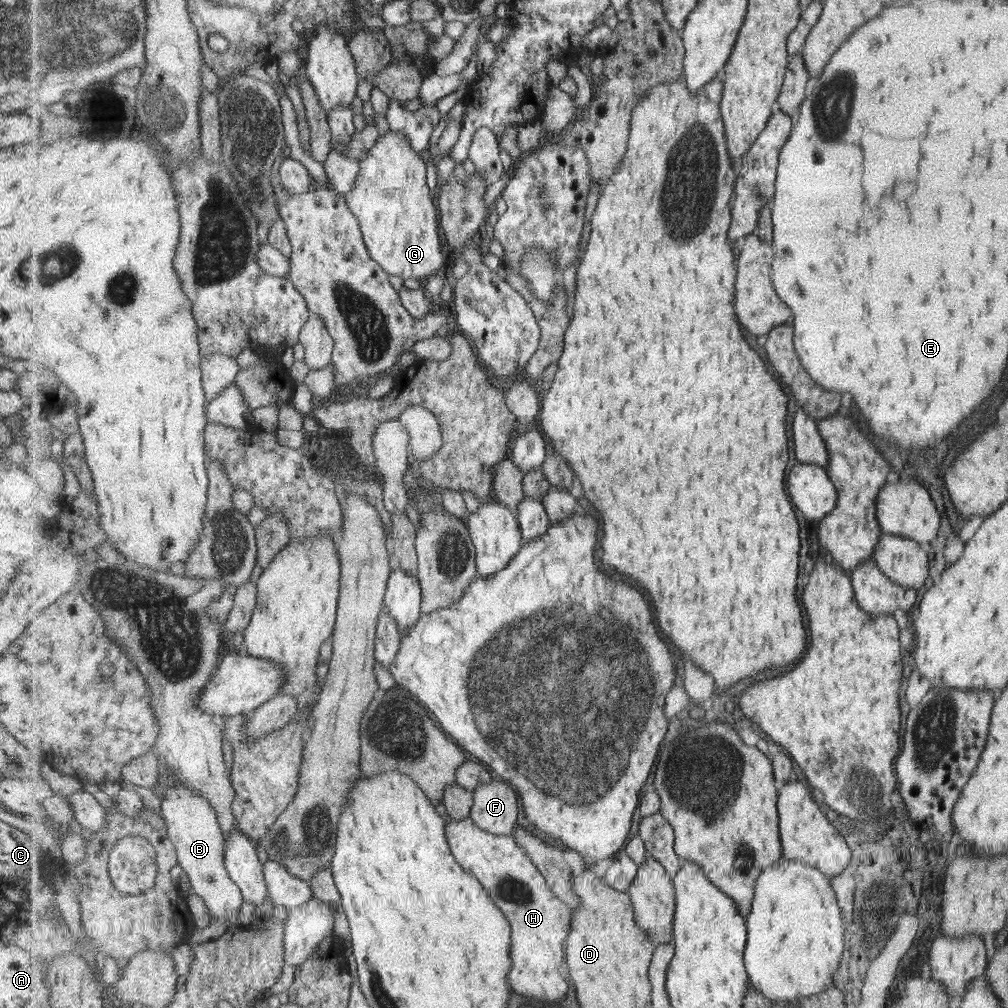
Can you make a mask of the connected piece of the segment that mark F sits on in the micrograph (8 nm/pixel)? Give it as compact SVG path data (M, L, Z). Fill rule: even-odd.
M502 779L477 786L474 794L474 808L470 814L474 823L493 834L513 835L519 816L517 790Z

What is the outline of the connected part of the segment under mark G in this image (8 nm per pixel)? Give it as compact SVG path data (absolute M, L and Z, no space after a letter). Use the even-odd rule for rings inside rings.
M389 129L388 132L383 134L383 136L380 136L377 144L375 144L375 146L369 150L369 156L361 160L360 163L361 174L359 174L359 178L355 180L353 190L351 190L351 192L347 192L346 199L348 200L348 205L351 209L351 212L357 216L360 230L363 232L364 241L368 245L368 251L373 257L373 260L376 260L379 264L381 264L381 266L391 276L399 276L405 280L407 280L407 278L414 278L419 282L423 282L428 276L437 274L441 268L448 267L451 257L449 256L450 253L443 251L443 244L441 244L441 232L439 232L439 228L442 228L442 226L439 226L440 209L437 209L437 206L435 206L433 196L431 198L431 190L429 190L429 186L427 186L427 166L425 166L425 156L413 150L413 144L411 144L411 140L407 138L407 134L405 134L405 132L393 132L393 130Z

